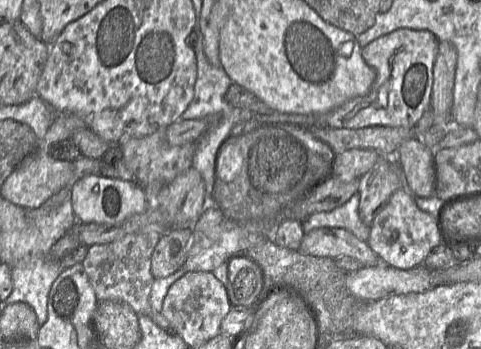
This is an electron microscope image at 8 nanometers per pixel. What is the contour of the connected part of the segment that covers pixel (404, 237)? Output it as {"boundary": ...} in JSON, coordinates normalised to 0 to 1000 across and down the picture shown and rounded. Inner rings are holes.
{"boundary":[[[827,542],[775,630],[765,699],[805,759],[848,774],[877,759],[890,728],[917,696],[902,625],[875,602],[859,564]]]}

